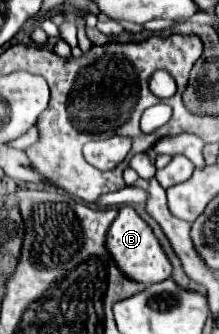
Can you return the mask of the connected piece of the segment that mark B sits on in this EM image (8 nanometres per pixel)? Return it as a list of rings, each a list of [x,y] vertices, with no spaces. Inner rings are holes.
[[[122,206],[118,212],[118,218],[112,222],[110,230],[108,230],[108,238],[106,238],[106,246],[112,254],[112,258],[116,260],[118,268],[132,280],[136,282],[144,282],[144,284],[152,284],[152,282],[162,282],[166,278],[170,278],[172,274],[172,264],[166,256],[166,252],[162,250],[156,234],[152,232],[152,228],[138,216],[138,212],[132,206]]]

